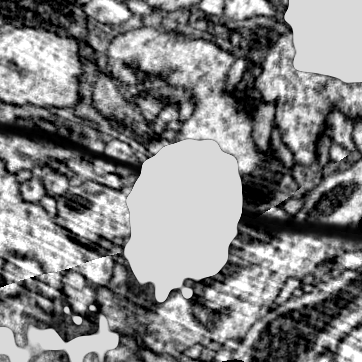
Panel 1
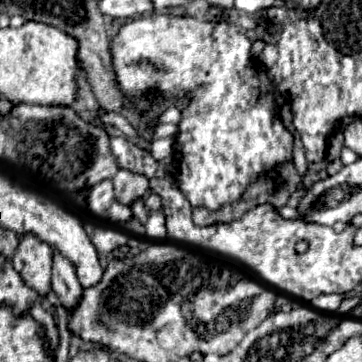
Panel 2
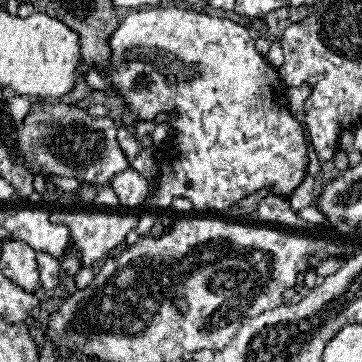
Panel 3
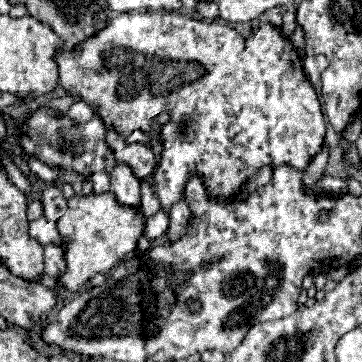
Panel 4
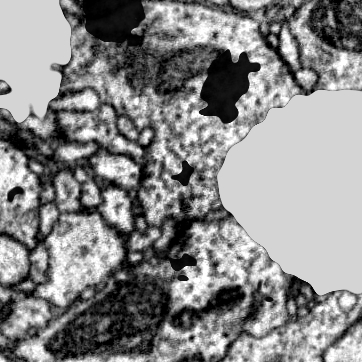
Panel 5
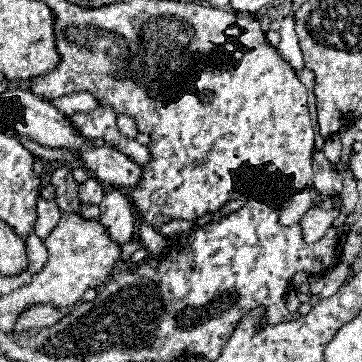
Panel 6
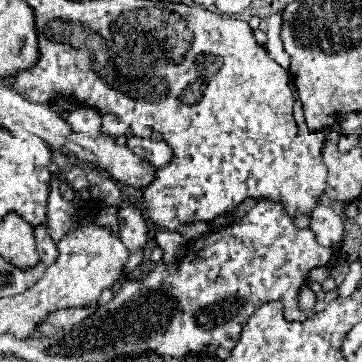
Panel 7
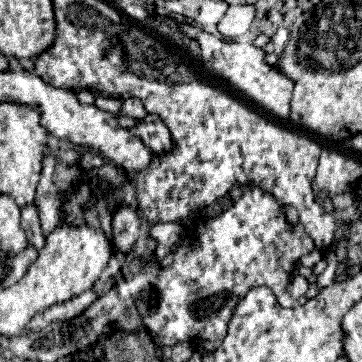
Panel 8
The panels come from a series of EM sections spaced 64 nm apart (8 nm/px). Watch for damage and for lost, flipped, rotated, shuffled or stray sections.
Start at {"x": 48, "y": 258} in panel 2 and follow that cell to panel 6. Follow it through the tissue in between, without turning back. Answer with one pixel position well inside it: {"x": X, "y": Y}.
{"x": 4, "y": 249}

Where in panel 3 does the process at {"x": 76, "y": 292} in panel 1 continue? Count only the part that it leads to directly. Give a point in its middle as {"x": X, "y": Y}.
{"x": 49, "y": 268}

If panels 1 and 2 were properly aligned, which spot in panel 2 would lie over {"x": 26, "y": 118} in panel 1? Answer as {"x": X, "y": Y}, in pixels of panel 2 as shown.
{"x": 33, "y": 117}

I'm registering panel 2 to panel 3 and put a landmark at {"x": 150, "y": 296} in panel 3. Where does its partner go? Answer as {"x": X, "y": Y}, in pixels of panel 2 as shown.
{"x": 156, "y": 294}

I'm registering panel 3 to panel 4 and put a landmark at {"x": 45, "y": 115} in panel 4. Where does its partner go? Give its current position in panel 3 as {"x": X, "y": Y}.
{"x": 56, "y": 117}

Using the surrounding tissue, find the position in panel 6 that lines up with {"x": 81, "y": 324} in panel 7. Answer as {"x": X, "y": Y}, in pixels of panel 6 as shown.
{"x": 67, "y": 324}

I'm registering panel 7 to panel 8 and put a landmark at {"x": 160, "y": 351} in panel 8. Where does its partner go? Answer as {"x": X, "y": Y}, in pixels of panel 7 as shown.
{"x": 170, "y": 358}

